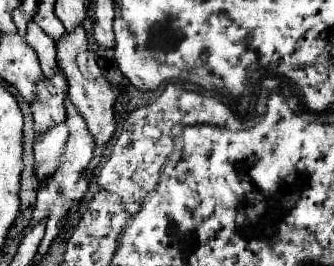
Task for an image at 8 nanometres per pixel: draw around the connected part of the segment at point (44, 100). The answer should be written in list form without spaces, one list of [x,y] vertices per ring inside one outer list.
[[[57,72],[51,80],[41,80],[37,84],[37,100],[31,104],[35,118],[35,134],[43,134],[51,126],[65,122],[65,98],[67,98],[67,80]]]

